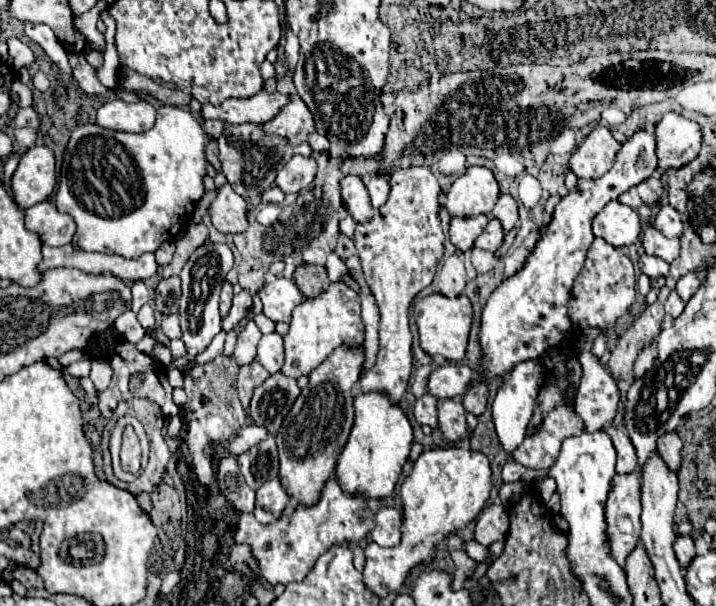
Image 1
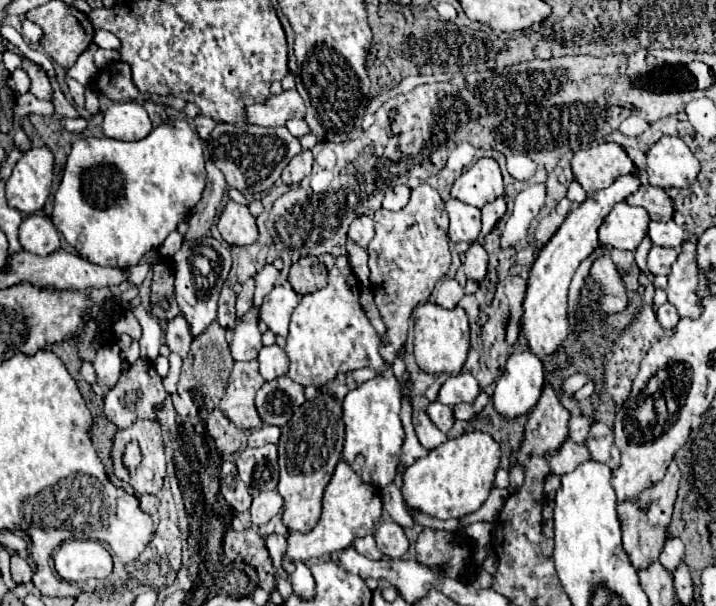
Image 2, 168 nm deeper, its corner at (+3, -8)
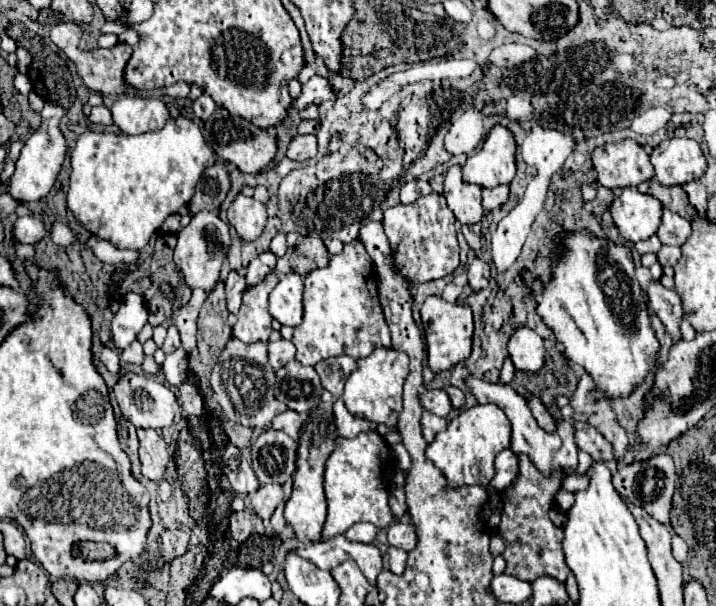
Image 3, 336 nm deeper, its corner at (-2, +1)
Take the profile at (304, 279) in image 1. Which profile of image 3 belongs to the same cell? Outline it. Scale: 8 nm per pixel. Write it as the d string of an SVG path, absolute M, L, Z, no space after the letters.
M302 237L302 241L294 247L290 255L290 267L298 275L306 275L308 271L316 267L326 267L328 265L328 251L326 245L322 243L320 237Z

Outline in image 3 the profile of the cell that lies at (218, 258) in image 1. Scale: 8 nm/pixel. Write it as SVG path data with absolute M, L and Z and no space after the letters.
M200 211L192 215L190 223L178 231L178 245L174 249L174 263L184 273L186 283L196 289L202 287L206 291L212 291L212 287L220 281L220 269L224 263L224 257L230 249L230 233L228 225L218 217L216 211Z

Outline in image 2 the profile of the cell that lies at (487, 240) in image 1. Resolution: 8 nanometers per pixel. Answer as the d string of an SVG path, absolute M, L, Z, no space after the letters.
M471 244L469 250L465 252L465 274L473 280L483 280L485 274L487 274L487 262L489 262L489 254L483 246L479 244Z

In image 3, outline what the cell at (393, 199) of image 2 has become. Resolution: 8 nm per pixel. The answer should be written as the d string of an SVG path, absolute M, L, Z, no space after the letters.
M410 181L410 183L402 185L402 189L400 189L400 201L402 203L412 203L420 195L430 195L430 193L432 193L432 187L430 187L428 181Z

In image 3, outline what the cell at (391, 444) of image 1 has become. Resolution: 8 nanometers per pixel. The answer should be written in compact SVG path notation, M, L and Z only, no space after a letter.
M378 345L368 357L356 359L356 365L358 369L348 375L342 393L342 401L346 409L374 423L386 423L394 427L398 423L398 415L402 407L402 385L404 379L408 377L408 355L394 347Z

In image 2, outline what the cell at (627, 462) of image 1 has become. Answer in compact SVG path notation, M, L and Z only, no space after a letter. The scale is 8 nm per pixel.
M595 422L589 430L587 448L591 452L593 460L599 460L607 464L611 470L617 470L621 464L621 452L613 442L613 430L607 424Z

